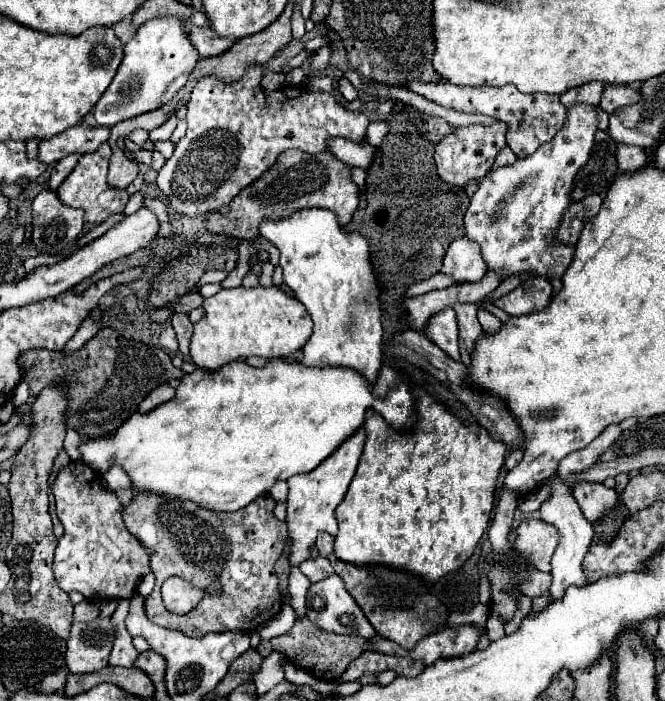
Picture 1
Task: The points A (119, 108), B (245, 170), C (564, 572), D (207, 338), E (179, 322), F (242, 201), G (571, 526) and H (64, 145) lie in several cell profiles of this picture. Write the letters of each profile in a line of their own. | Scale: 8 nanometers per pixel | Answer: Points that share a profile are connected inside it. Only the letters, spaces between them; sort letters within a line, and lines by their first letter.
A
B
C G
D
E
F
H

